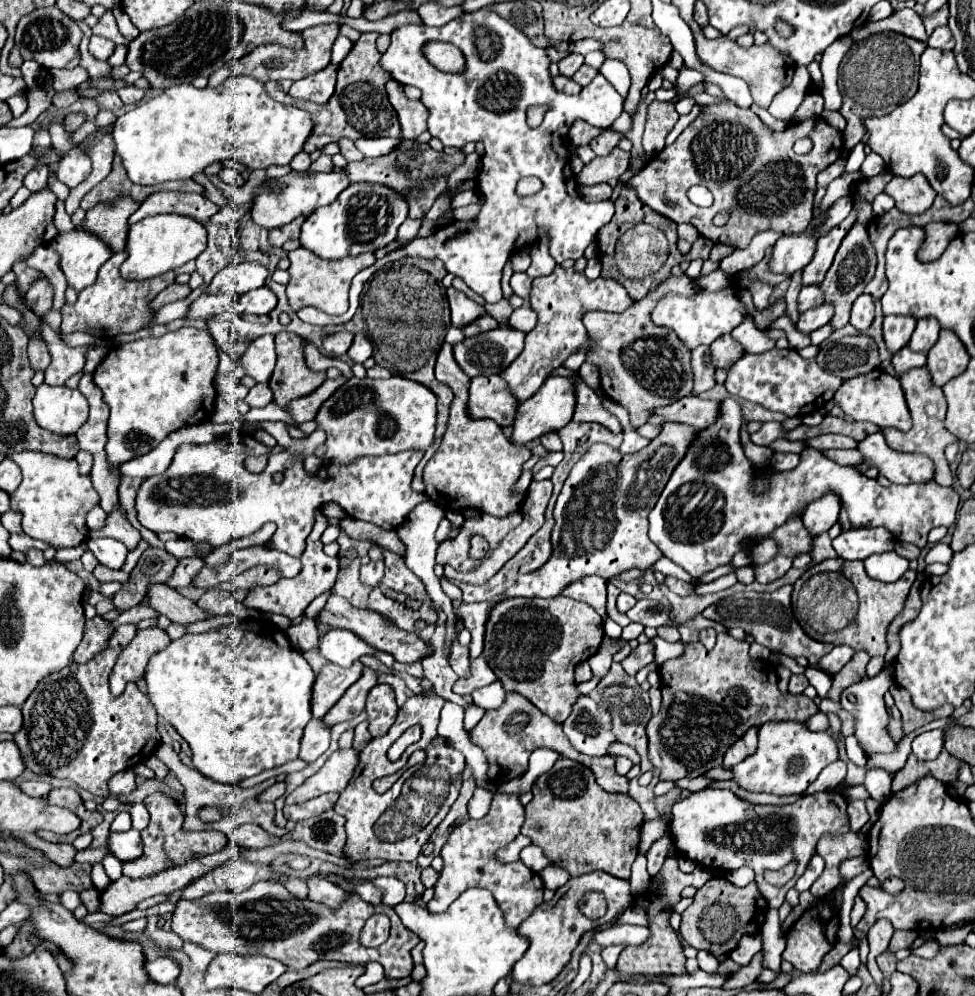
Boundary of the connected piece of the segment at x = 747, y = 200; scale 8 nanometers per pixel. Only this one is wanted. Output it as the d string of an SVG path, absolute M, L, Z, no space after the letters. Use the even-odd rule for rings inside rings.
M728 101L704 107L672 145L656 153L646 167L624 185L636 189L638 199L656 213L676 223L694 225L700 235L712 243L746 249L760 231L770 229L782 235L798 235L808 227L812 221L816 175L834 163L840 151L842 133L820 117L790 125L778 133L768 129L750 109ZM800 137L814 141L814 149L808 155L796 155L792 151L792 145ZM692 185L704 185L712 191L712 207L704 209L690 203L686 191ZM670 201L676 201L676 207L670 207ZM718 211L730 211L732 229L722 229L712 223Z

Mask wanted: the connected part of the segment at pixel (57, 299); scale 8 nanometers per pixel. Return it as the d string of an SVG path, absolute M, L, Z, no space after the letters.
M46 243L46 245L40 245L34 255L26 261L28 267L34 267L34 269L40 269L44 271L44 275L48 277L48 281L52 283L52 289L54 289L54 309L56 311L62 311L62 307L66 305L66 279L58 267L58 255L56 251L52 251L52 247Z

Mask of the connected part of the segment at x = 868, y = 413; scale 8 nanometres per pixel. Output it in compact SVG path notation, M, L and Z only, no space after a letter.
M882 369L870 371L868 375L858 375L852 379L846 379L840 389L834 395L834 403L840 405L840 409L850 415L854 421L870 421L884 427L896 427L900 431L908 431L912 427L910 411L906 407L904 391L898 381L898 377L884 373Z

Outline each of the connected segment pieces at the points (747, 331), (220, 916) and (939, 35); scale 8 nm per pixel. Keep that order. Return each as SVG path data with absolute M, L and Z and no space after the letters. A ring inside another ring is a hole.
M750 315L744 319L744 323L740 323L740 327L732 329L732 337L744 347L746 353L764 353L774 347L774 341L768 339L764 331L756 329L756 323Z
M258 881L240 895L232 891L216 891L192 901L180 899L172 913L172 931L184 941L192 941L214 953L230 951L238 955L266 955L280 959L290 969L304 969L318 959L334 959L352 965L376 961L384 967L386 977L390 979L410 975L414 967L410 949L418 943L418 935L408 931L388 905L370 905L358 895L352 895L342 907L330 909L310 899L296 899L276 881ZM374 913L390 917L390 937L380 947L360 947L360 931Z
M936 27L926 43L928 43L928 47L936 47L936 49L952 49L954 37L948 27Z

